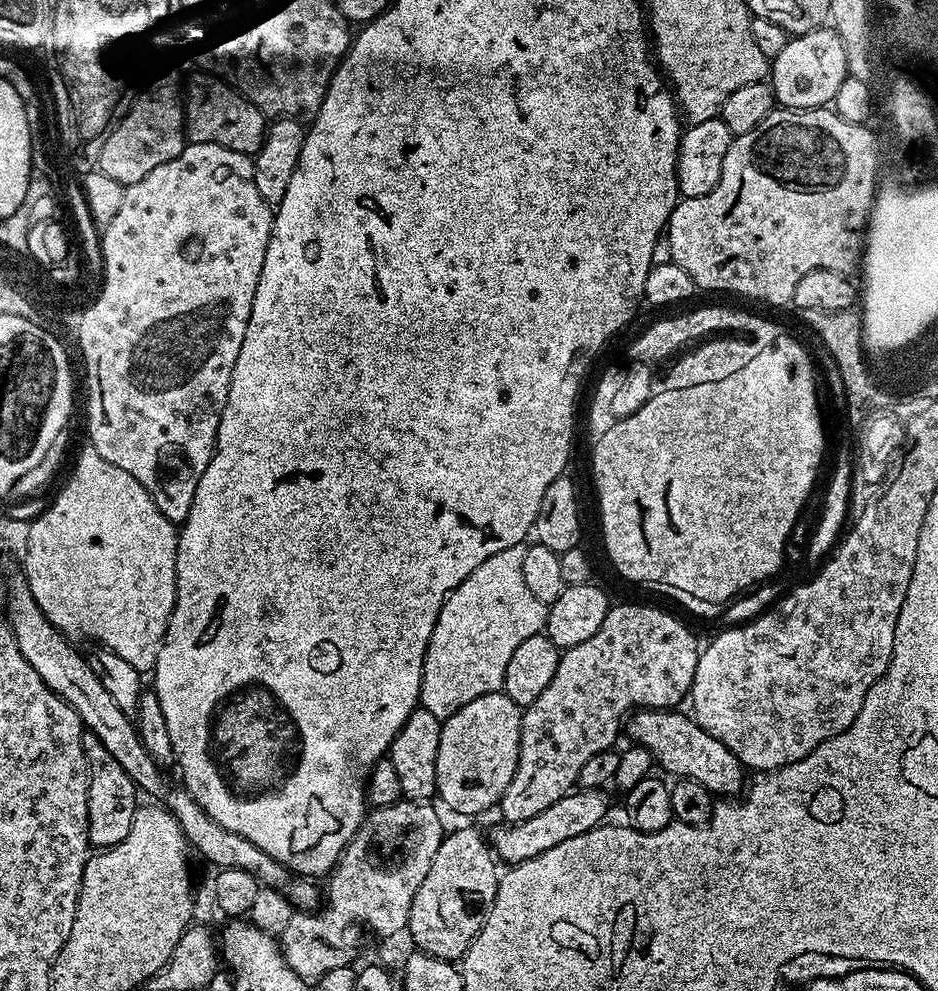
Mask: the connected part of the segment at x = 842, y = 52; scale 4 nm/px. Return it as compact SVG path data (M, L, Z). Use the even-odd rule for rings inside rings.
M832 26L792 36L778 55L770 60L772 93L776 95L777 105L782 108L822 108L831 105L847 76L846 46Z

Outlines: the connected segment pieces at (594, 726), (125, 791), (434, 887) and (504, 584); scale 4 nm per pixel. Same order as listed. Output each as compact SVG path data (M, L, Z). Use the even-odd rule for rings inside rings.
M613 603L606 618L602 618L602 626L598 626L591 638L561 651L558 670L554 670L550 686L546 686L546 690L542 690L538 698L523 709L518 766L498 805L503 819L510 824L526 822L526 818L542 814L542 810L554 806L558 798L573 791L577 787L576 779L582 766L586 766L594 754L607 752L615 745L612 743L616 735L621 735L622 721L633 710L672 710L680 706L683 700L685 703L692 691L701 651L701 641L696 641L695 634L678 617L652 604Z
M85 731L82 746L88 763L88 843L96 850L113 848L126 838L126 834L130 834L138 807L138 789L130 774L122 770L110 750L98 742L93 732Z
M460 828L445 835L410 906L406 932L412 935L416 943L413 945L419 951L453 962L463 957L496 901L496 891L502 882L498 872L496 876L496 867L498 861L485 833L483 836L476 828Z
M515 544L510 546L510 550L502 550L502 554L494 554L494 558L486 558L486 562L482 562L474 574L448 593L434 626L434 634L430 634L420 683L419 707L430 710L434 718L442 720L453 716L462 710L462 706L466 706L466 702L474 702L474 698L482 698L482 694L501 691L506 678L506 665L514 650L518 650L526 638L534 638L545 631L548 605L538 602L538 598L530 594L530 586L526 586L526 578L522 578L524 549L524 544Z

